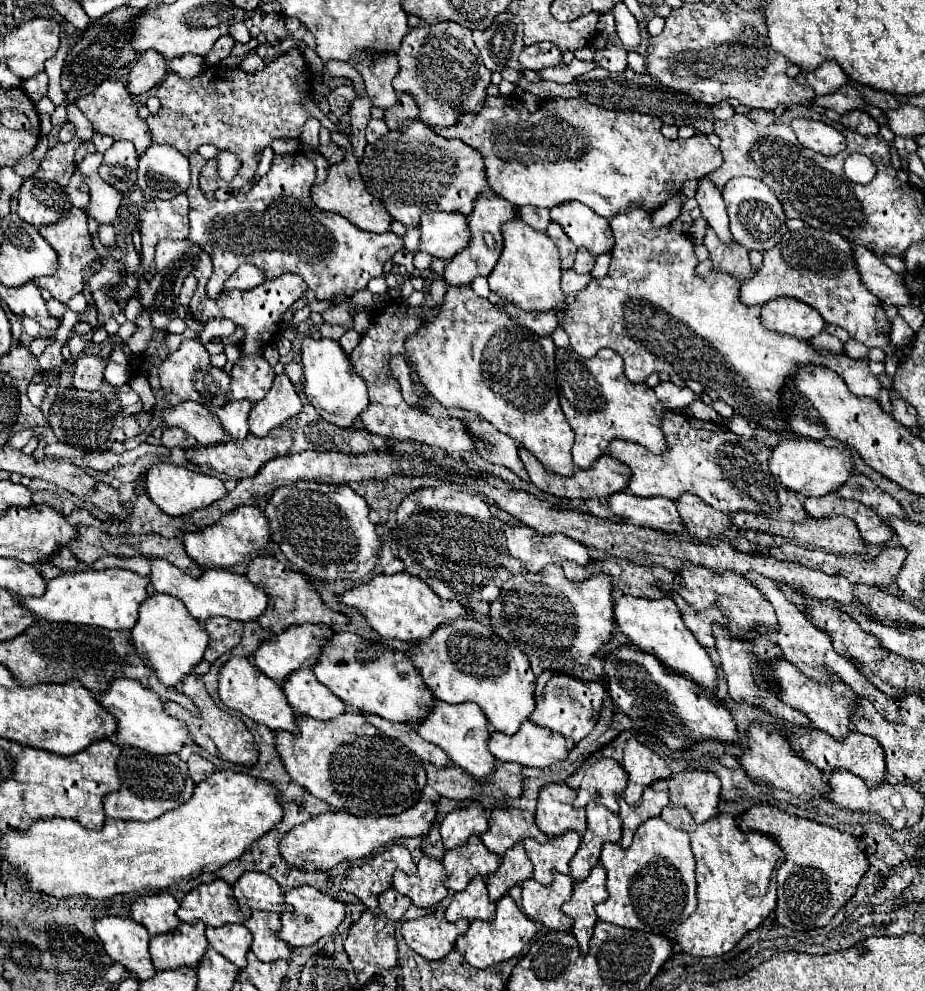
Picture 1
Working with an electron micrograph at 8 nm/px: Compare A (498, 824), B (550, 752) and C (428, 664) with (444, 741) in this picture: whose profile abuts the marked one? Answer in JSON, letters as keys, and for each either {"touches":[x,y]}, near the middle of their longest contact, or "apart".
{"A":"apart","B":{"touches":[488,749]},"C":{"touches":[473,703]}}

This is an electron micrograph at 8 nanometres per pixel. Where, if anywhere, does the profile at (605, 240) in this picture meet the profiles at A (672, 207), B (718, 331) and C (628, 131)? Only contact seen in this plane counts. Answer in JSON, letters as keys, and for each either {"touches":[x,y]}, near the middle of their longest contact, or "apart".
{"A":"apart","B":{"touches":[612,234]},"C":{"touches":[585,205]}}

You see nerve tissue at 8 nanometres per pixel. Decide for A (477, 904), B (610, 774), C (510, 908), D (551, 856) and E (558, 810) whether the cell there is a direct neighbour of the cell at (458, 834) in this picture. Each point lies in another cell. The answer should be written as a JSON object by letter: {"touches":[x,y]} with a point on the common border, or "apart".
{"A":"apart","B":"apart","C":"apart","D":"apart","E":"apart"}

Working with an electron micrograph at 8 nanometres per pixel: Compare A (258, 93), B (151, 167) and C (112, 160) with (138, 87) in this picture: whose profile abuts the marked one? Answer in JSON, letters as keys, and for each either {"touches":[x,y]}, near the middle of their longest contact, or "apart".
{"A":{"touches":[163,79]},"B":"apart","C":"apart"}

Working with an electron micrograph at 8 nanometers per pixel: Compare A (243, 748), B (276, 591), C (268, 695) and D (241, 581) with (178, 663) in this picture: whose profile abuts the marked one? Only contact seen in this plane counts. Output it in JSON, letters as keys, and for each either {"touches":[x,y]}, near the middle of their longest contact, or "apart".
{"A":{"touches":[183,678]},"B":"apart","C":"apart","D":{"touches":[183,604]}}

